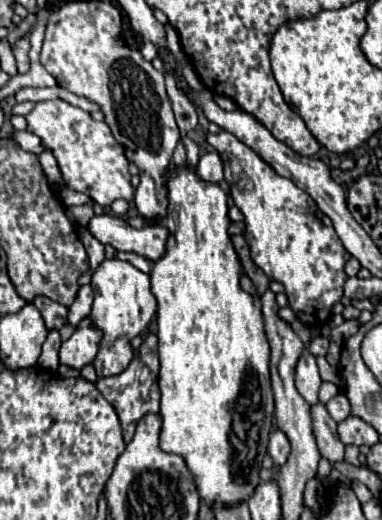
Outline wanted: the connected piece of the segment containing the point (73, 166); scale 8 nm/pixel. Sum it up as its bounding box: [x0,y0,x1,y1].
[25,98,135,208]

